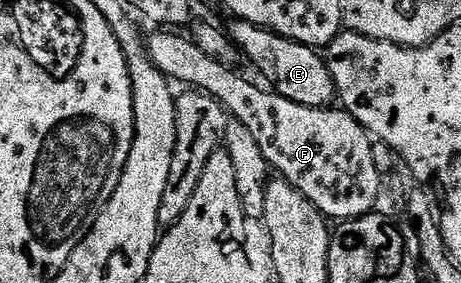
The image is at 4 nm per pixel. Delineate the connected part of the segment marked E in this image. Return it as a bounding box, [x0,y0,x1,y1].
[226,18,337,108]

